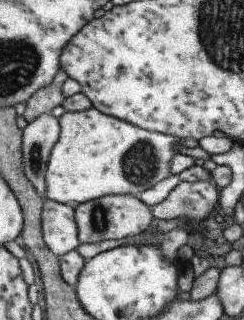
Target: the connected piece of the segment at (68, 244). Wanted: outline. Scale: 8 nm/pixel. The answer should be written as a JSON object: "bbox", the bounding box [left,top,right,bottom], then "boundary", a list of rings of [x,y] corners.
{"bbox":[43,198,82,257],"boundary":[[[50,198],[46,199],[43,226],[46,242],[59,257],[77,249],[82,243],[78,238],[75,209],[71,205]]]}

